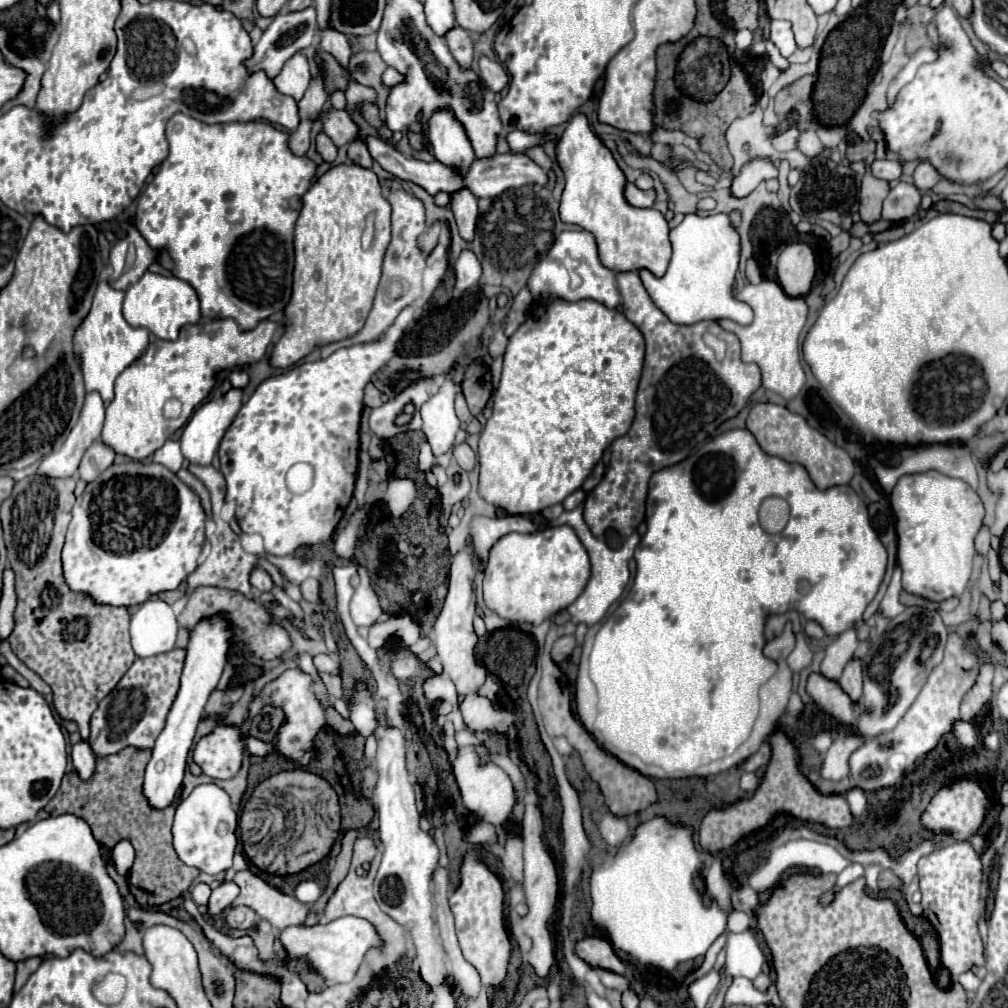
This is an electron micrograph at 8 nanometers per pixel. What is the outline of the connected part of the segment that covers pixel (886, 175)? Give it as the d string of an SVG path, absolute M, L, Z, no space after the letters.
M875 159L871 163L871 173L877 179L885 179L885 181L893 181L901 175L901 163L899 161L891 161L891 159Z

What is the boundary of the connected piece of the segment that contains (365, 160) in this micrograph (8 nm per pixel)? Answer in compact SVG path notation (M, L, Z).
M357 135L351 143L349 143L349 159L353 163L359 163L361 167L371 167L373 159L369 155L369 149L367 149L367 143L361 135Z

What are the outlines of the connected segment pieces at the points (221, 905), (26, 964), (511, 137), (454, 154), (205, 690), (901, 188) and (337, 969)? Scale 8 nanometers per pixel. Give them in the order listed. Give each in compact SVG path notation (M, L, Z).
M225 881L217 889L213 889L209 899L209 917L225 911L235 901L237 895L239 895L239 887L233 881Z
M31 957L31 959L25 959L25 961L19 961L17 963L17 977L15 977L15 991L19 991L19 987L23 987L23 983L27 981L27 977L39 967L43 959L41 957Z
M511 131L507 135L507 141L509 141L509 147L513 153L523 153L527 147L541 145L543 135L523 135L523 131Z
M437 109L427 121L427 133L437 161L451 163L451 167L467 167L475 159L465 127L451 109Z
M215 615L211 619L201 621L189 637L187 659L185 659L185 669L183 669L183 677L181 677L181 689L179 689L177 699L169 711L167 725L161 731L161 735L157 737L155 747L151 749L153 755L151 755L147 769L145 769L143 793L149 799L149 803L157 809L171 805L171 799L175 799L175 791L181 787L183 773L187 767L187 755L191 751L193 737L195 737L195 729L197 729L199 719L203 715L205 703L207 703L211 691L215 689L215 685L225 669L225 663L227 663L229 641L231 641L231 631L229 631L223 615Z
M897 183L883 201L883 219L885 221L903 221L911 219L919 211L921 193L911 183Z
M341 917L327 925L315 925L315 927L285 927L279 935L279 945L285 951L285 957L281 963L289 963L291 959L307 959L307 969L321 973L323 981L327 985L335 983L349 983L357 967L369 947L379 947L381 939L377 931L359 917Z

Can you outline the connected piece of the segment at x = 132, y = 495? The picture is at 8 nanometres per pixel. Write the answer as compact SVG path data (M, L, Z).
M127 461L115 465L113 475L95 481L95 487L73 507L73 519L63 547L63 571L67 585L77 593L89 593L97 603L129 607L147 601L161 591L173 591L195 571L205 543L205 511L201 499L167 467L159 463Z

